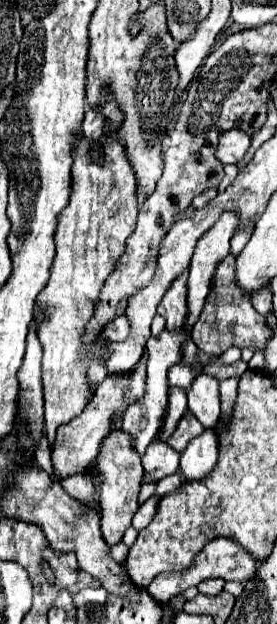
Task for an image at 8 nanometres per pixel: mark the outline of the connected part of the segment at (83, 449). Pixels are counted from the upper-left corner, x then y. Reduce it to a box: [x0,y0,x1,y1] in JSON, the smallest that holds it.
[52,349,148,477]

